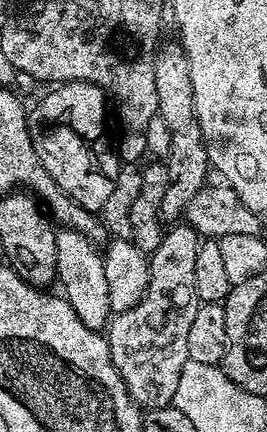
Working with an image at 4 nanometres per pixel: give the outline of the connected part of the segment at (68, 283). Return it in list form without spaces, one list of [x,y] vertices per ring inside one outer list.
[[[59,226],[56,229],[55,243],[57,244],[55,276],[58,285],[63,285],[62,297],[66,298],[73,312],[81,316],[81,324],[85,324],[85,328],[102,331],[113,314],[109,304],[109,284],[105,281],[102,253],[91,239],[68,226]]]

